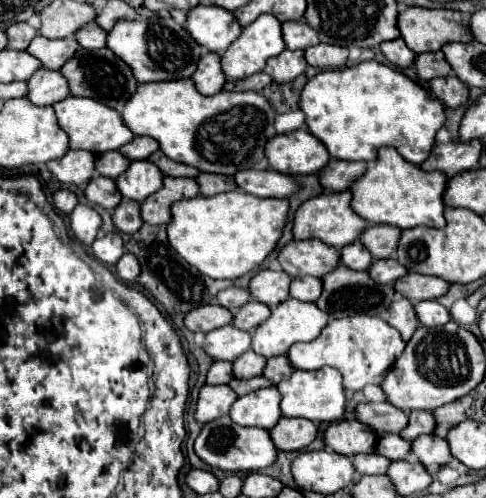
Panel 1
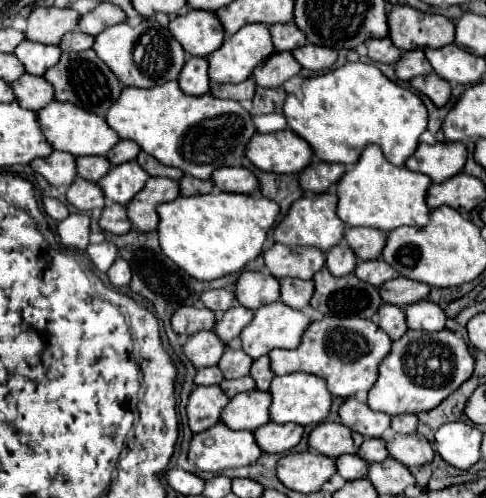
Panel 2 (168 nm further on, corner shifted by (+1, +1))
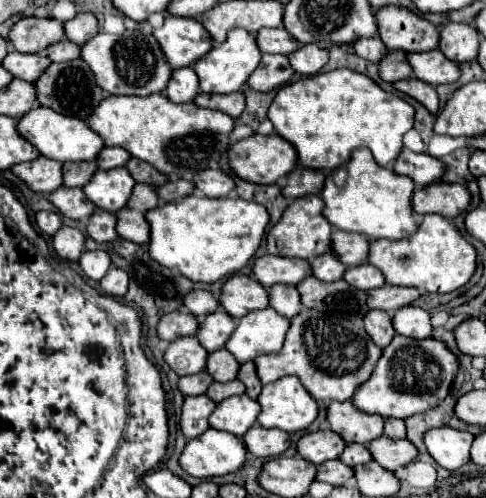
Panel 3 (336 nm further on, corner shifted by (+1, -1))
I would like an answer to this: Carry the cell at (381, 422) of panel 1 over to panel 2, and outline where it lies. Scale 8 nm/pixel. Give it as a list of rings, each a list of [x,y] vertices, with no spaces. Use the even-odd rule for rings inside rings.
[[[347,398],[341,404],[339,416],[341,416],[343,424],[347,424],[351,430],[363,434],[365,438],[381,438],[391,426],[389,414],[375,412],[365,402],[359,402],[355,398]]]

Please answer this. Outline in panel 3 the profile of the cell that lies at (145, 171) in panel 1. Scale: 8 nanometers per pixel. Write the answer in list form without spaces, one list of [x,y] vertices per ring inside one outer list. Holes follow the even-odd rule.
[[[113,168],[107,172],[97,170],[93,178],[83,186],[83,192],[87,200],[95,204],[95,208],[115,212],[127,204],[133,186],[135,180],[127,174],[125,168]]]

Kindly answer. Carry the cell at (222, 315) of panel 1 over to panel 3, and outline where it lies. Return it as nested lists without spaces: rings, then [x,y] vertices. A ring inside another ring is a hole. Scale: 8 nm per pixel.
[[[171,312],[171,314],[163,314],[159,324],[157,324],[157,336],[161,340],[175,340],[181,336],[193,336],[195,330],[199,328],[199,322],[193,314],[189,312]]]

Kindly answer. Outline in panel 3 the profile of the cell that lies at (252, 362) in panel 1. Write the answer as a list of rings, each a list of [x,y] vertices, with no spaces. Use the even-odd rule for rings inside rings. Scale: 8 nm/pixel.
[[[225,348],[215,350],[207,356],[207,364],[205,370],[213,376],[213,380],[217,382],[227,382],[235,378],[235,370],[239,368],[239,364],[235,362],[235,358],[231,358],[231,354],[227,354]]]

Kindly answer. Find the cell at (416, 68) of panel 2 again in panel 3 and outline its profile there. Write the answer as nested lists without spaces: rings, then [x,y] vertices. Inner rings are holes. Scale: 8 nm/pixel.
[[[393,50],[385,54],[379,62],[379,76],[385,82],[397,82],[403,78],[411,76],[411,70],[407,70],[407,62],[403,62],[405,52],[403,50]]]

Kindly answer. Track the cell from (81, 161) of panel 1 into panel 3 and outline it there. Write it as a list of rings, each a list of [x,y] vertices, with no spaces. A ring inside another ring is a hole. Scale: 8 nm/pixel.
[[[43,156],[31,162],[15,164],[11,166],[11,172],[17,178],[21,178],[33,192],[39,192],[39,194],[51,194],[51,190],[57,190],[63,184],[61,162],[55,162]]]

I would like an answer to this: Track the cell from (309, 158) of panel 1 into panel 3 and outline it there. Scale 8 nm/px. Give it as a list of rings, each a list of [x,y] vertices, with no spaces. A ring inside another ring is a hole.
[[[253,134],[229,146],[229,166],[245,182],[277,184],[277,180],[281,180],[297,166],[297,154],[295,154],[295,148],[287,140],[279,138],[277,134],[271,134],[271,136]]]

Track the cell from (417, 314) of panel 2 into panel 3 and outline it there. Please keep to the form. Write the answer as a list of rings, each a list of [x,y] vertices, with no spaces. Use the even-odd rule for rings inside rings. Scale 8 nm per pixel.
[[[417,306],[401,308],[393,316],[393,328],[397,334],[407,338],[429,338],[431,336],[429,312]]]

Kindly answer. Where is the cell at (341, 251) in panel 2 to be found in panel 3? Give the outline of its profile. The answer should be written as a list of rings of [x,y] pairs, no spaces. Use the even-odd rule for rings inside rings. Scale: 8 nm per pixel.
[[[333,252],[321,254],[311,262],[311,274],[321,282],[335,282],[343,276],[343,272],[345,266],[339,262],[339,258],[335,258]]]

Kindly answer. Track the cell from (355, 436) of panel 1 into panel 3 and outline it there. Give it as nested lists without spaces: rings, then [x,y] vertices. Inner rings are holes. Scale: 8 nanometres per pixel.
[[[317,430],[303,434],[297,442],[297,454],[315,466],[323,464],[325,460],[337,458],[343,452],[343,448],[343,438],[339,438],[339,434],[335,434],[333,430]]]

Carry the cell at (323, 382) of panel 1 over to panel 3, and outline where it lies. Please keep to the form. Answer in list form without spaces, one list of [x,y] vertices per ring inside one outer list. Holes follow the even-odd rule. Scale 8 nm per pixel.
[[[291,376],[265,384],[257,402],[261,406],[257,422],[263,428],[297,432],[305,430],[317,418],[317,402]]]

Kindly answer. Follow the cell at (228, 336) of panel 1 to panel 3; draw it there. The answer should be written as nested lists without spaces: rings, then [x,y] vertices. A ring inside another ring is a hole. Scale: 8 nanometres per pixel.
[[[185,336],[173,340],[167,346],[163,358],[175,374],[187,376],[205,370],[207,352],[203,350],[203,346],[199,346],[199,340],[195,336]]]

